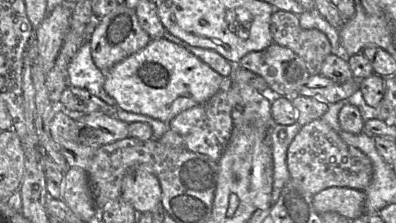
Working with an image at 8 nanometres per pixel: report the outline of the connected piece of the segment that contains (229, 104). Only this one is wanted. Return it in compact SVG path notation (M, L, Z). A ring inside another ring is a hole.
M230 78L225 79L224 86L211 98L179 113L169 122L169 128L183 138L185 148L207 155L216 162L221 158L231 138L234 128L232 109L237 102L237 86L231 86Z

